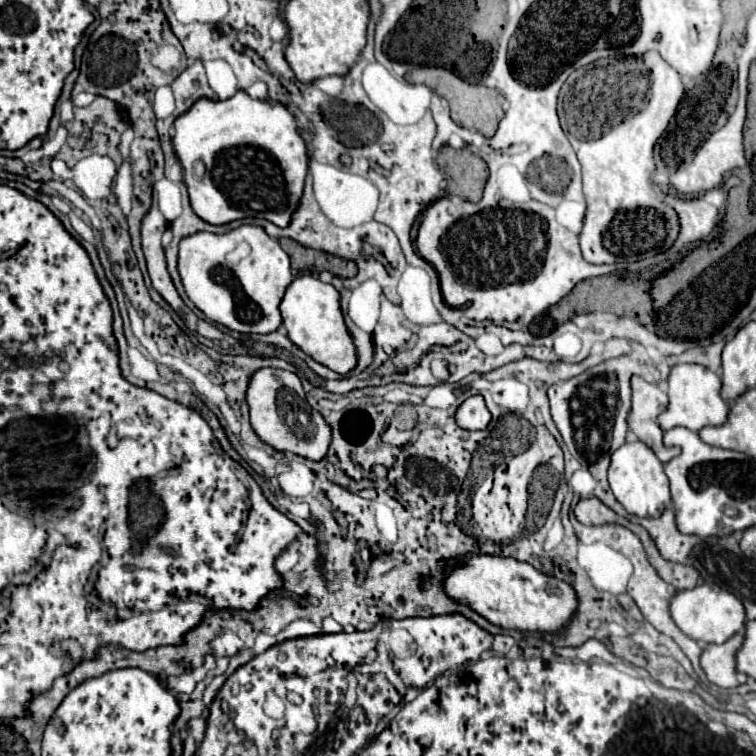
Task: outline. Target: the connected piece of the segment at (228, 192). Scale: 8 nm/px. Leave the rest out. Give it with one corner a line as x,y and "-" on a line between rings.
238,91
226,101
196,101
190,111
174,121
172,147
184,169
190,205
204,221
224,225
244,217
258,217
268,219
278,227
286,227
290,223
308,173
308,149
298,133
294,115
282,103
270,105
268,101
250,99
244,91

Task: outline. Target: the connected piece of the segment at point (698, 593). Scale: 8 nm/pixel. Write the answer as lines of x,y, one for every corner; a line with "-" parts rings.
706,583
690,591
678,591
670,601
670,615
682,633
692,637
694,641
704,641
704,643
722,643
730,639
734,633
742,631
746,623
744,605
726,589

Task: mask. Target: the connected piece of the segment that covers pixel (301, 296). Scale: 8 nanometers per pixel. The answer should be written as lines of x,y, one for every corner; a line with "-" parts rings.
312,275
296,277
288,285
280,301
280,313
282,323
288,331
288,339
314,361
326,365
328,369
340,375
346,375
356,367
356,349
350,333
346,331
344,317
340,311
340,293
332,285
322,283
318,277

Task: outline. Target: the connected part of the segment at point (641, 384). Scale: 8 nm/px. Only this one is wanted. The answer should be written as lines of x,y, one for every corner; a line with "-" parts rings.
638,375
632,377
632,407
626,419
628,427
642,443
654,451
662,463
668,463
680,453
676,447
664,447
662,429
656,423
656,417
666,409
666,405
668,395
658,385
652,385

